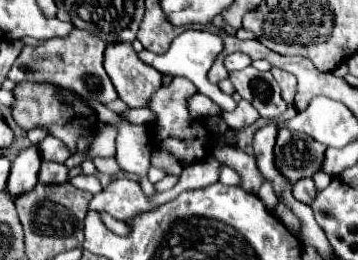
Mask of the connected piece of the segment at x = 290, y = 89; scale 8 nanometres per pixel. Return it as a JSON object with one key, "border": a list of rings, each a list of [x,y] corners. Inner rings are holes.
{"border":[[[273,67],[271,73],[273,73],[275,81],[277,81],[279,87],[281,87],[281,97],[285,99],[285,103],[287,103],[287,105],[293,105],[293,97],[295,97],[295,93],[297,93],[297,79],[295,79],[291,73],[287,73],[287,71],[283,71],[283,69],[277,69],[277,67]]]}

